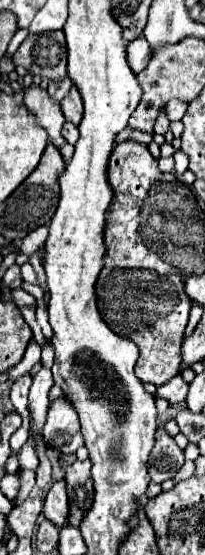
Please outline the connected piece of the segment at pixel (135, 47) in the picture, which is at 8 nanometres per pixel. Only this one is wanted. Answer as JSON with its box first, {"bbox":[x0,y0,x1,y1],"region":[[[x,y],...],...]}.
{"bbox":[127,36,151,74],"region":[[[143,36],[133,40],[133,42],[129,42],[127,60],[129,60],[129,66],[133,68],[135,74],[139,74],[147,66],[149,58],[151,58],[151,48],[149,48],[149,42]]]}

